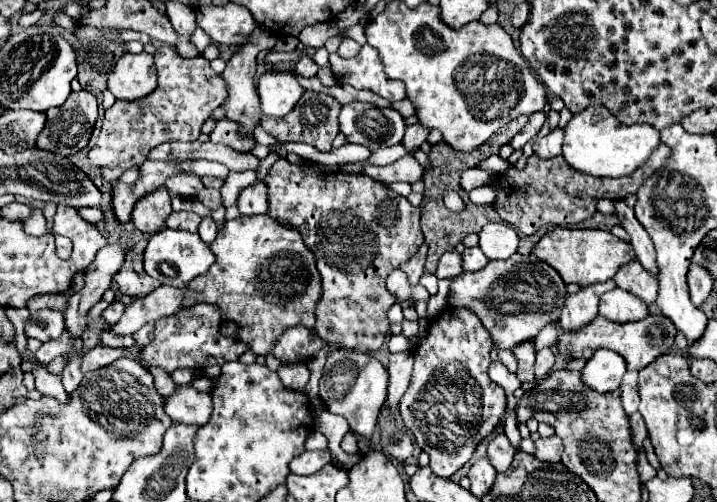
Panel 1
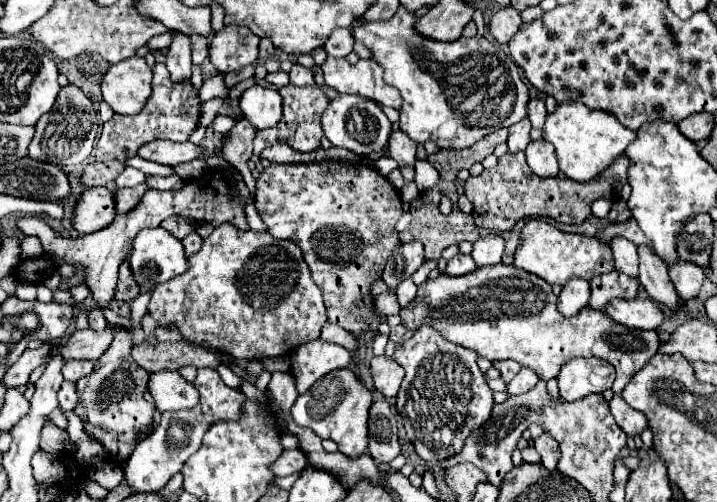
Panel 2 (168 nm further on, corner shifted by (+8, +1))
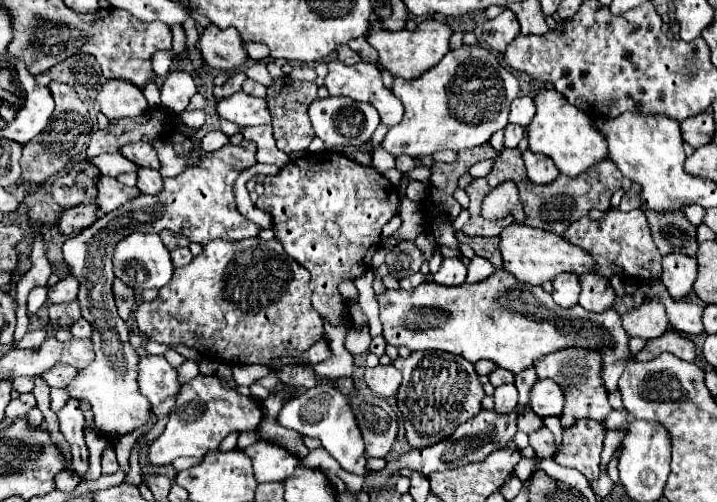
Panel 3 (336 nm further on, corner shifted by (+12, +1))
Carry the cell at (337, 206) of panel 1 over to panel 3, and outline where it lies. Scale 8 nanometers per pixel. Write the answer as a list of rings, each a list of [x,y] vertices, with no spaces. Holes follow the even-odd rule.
[[[320,151],[292,159],[276,175],[264,175],[264,195],[258,197],[256,205],[272,215],[272,231],[282,243],[284,251],[306,267],[312,275],[312,305],[320,317],[332,325],[350,323],[350,303],[340,293],[338,285],[354,281],[372,269],[372,255],[378,249],[382,227],[398,213],[400,193],[382,173],[372,167],[364,167],[342,153]]]

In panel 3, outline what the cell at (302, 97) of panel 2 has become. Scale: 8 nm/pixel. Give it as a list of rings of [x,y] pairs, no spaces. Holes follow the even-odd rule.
[[[288,77],[276,79],[274,85],[268,87],[268,109],[272,113],[272,127],[274,127],[274,139],[278,149],[284,153],[296,153],[296,151],[306,151],[308,145],[314,139],[312,133],[312,123],[308,119],[308,105],[316,99],[316,89],[318,85],[312,81],[292,81]]]

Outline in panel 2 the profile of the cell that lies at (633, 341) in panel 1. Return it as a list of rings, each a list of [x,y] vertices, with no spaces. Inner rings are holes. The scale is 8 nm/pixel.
[[[488,265],[462,277],[442,273],[438,279],[428,279],[424,283],[432,283],[432,303],[428,305],[428,293],[420,291],[420,297],[400,309],[402,325],[408,331],[432,325],[446,341],[472,349],[490,361],[518,361],[522,367],[536,371],[544,381],[556,377],[560,367],[570,359],[598,357],[614,365],[614,391],[622,391],[660,345],[656,331],[638,331],[616,323],[610,325],[606,313],[590,307],[584,307],[574,317],[562,317],[556,309],[556,295],[550,285],[514,265]]]

